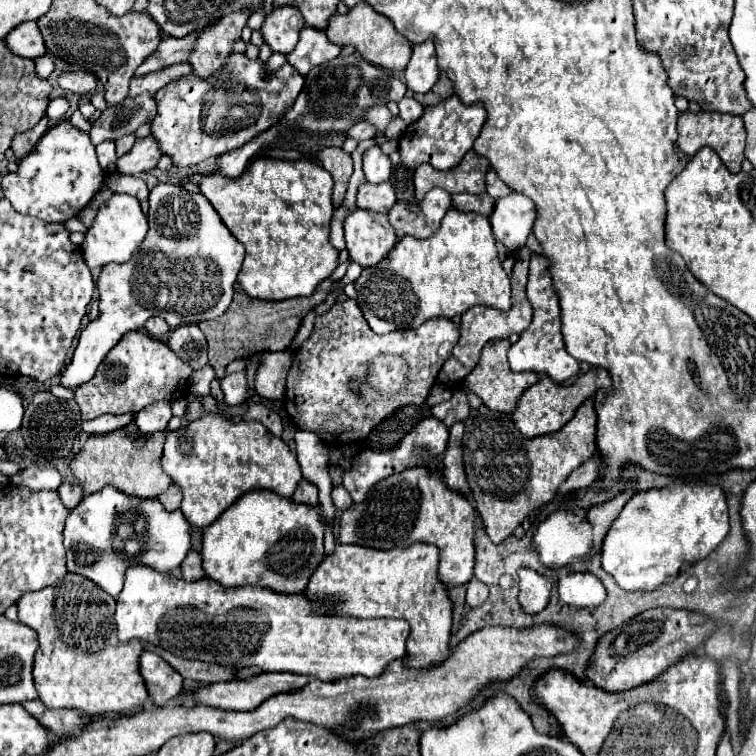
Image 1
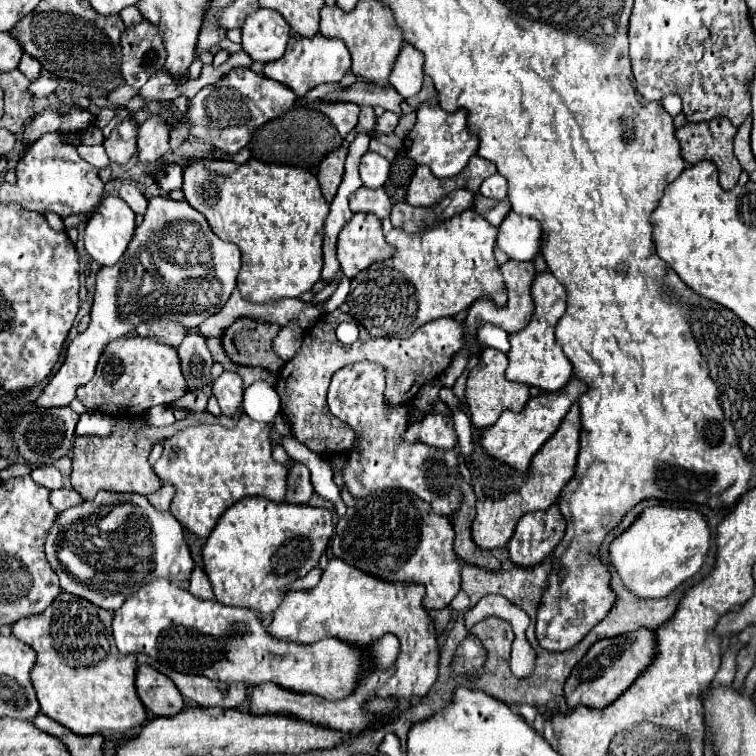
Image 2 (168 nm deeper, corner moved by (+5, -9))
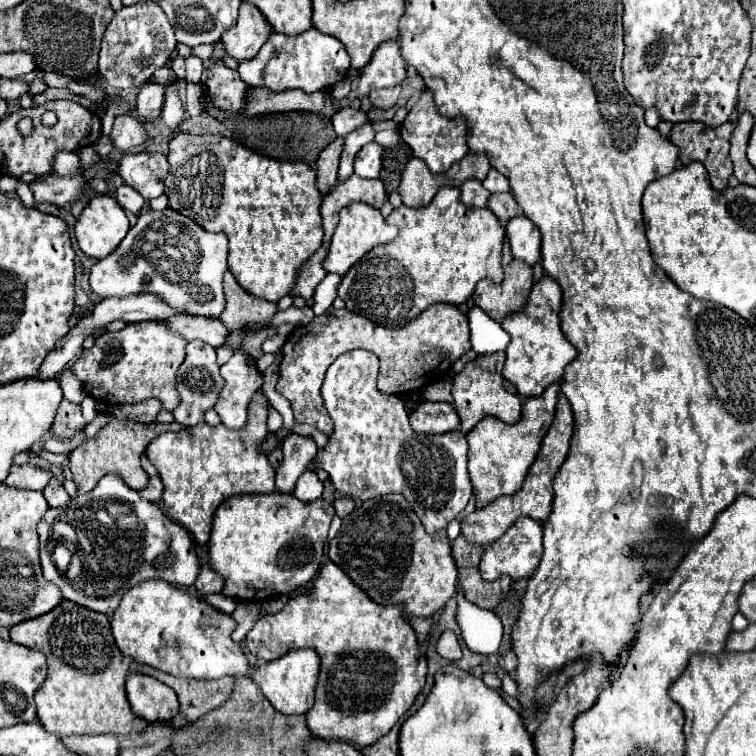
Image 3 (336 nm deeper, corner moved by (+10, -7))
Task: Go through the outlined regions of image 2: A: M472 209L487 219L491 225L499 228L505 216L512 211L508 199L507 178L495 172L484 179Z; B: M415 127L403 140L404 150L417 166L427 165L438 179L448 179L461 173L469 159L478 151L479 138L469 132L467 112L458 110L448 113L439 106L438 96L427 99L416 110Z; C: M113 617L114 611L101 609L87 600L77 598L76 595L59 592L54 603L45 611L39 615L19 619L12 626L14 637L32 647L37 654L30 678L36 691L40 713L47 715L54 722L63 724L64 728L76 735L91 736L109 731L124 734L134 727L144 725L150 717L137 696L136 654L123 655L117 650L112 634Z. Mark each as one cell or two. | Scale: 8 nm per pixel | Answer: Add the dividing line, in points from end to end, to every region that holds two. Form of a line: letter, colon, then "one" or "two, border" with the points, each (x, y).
A: two, border (479, 194), (500, 199), (507, 198)
B: one
C: one

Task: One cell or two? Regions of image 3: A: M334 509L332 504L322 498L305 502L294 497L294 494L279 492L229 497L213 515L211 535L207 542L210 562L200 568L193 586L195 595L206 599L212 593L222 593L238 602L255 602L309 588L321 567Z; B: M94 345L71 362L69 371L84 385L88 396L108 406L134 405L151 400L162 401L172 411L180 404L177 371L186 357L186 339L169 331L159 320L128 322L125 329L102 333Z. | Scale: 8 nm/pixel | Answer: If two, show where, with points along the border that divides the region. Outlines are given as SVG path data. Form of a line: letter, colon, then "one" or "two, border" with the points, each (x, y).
A: two, border (208, 564), (223, 578), (220, 592)
B: one

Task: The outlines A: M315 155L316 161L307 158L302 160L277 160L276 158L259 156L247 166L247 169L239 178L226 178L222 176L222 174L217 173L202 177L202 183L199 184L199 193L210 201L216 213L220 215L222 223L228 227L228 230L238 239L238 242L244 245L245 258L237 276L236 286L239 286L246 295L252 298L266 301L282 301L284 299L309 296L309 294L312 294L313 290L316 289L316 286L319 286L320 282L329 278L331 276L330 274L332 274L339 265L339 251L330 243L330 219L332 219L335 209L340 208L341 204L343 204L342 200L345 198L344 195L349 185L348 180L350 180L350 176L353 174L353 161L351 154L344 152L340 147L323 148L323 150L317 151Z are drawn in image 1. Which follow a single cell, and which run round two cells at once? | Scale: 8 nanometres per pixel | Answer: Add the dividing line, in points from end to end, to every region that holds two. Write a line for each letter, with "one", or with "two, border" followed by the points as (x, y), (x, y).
A: two, border (316, 161), (332, 178), (331, 204), (334, 209)

